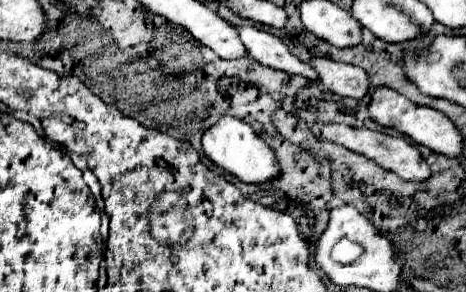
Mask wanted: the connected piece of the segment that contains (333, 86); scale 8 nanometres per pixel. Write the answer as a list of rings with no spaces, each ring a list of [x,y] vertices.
[[[313,56],[309,62],[319,76],[319,84],[323,84],[327,90],[339,96],[351,96],[359,100],[371,92],[365,72],[353,64],[335,62],[329,58],[319,58],[319,56]]]

